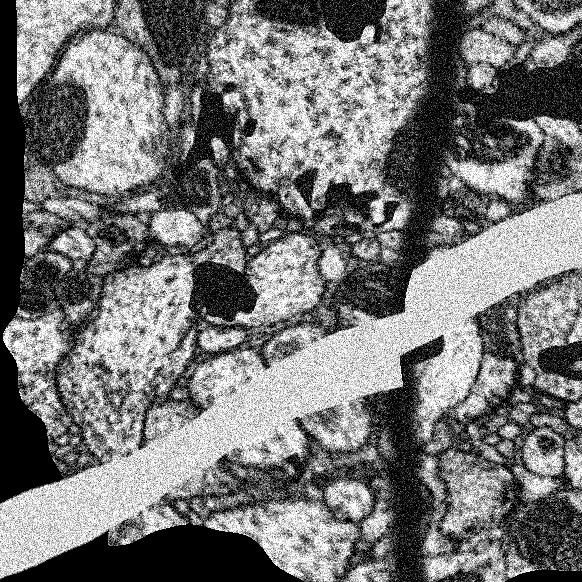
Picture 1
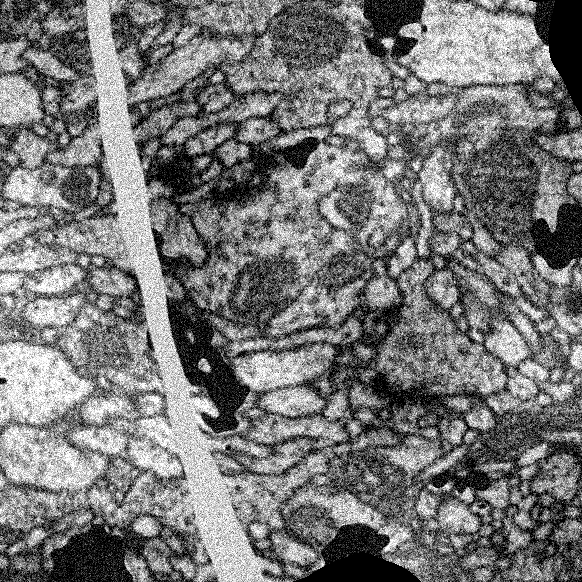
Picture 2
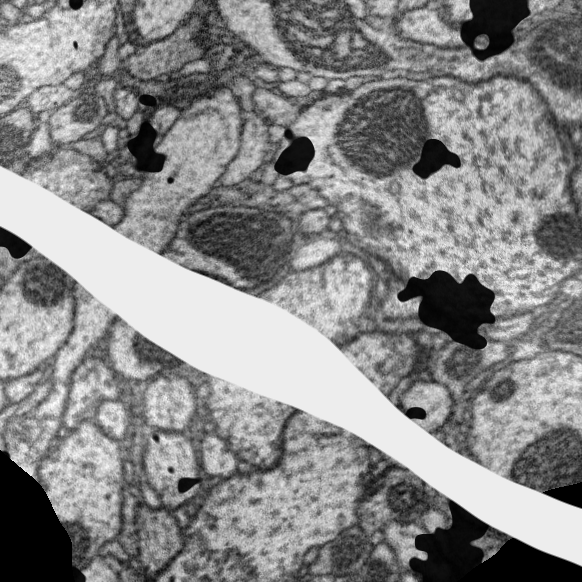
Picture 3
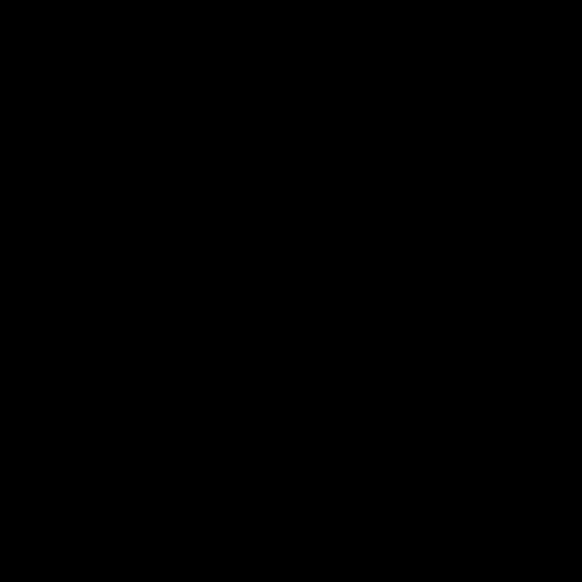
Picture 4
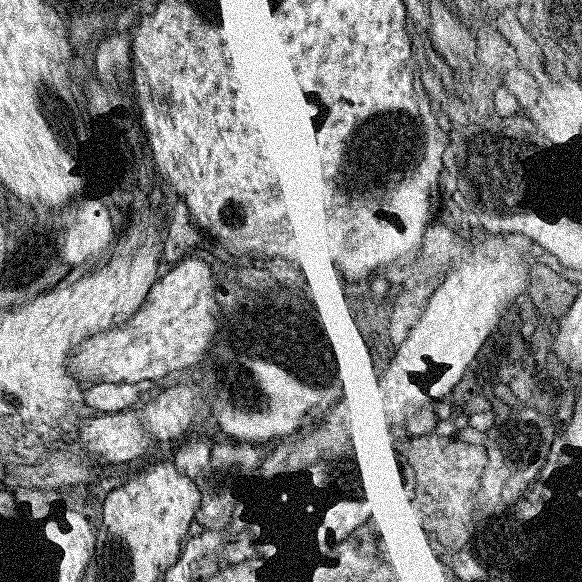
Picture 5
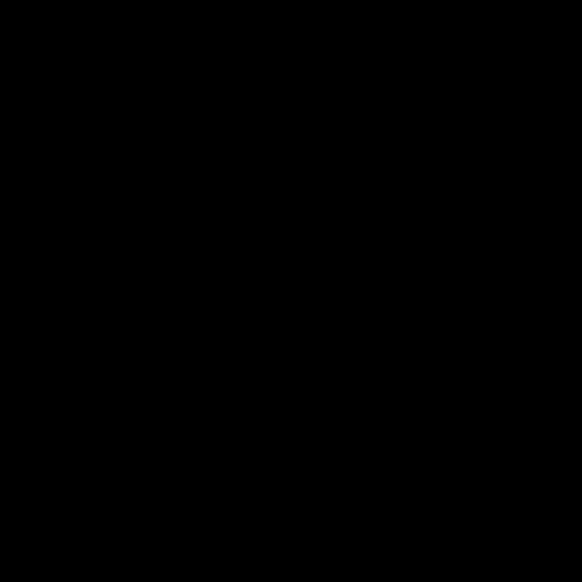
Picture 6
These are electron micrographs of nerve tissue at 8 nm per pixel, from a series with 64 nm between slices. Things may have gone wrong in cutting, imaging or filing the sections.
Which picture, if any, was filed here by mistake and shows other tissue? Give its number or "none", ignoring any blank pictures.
2

